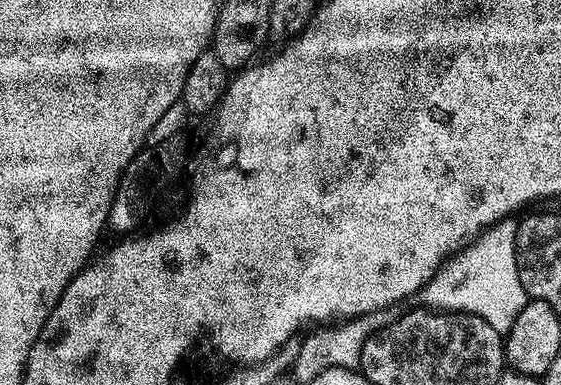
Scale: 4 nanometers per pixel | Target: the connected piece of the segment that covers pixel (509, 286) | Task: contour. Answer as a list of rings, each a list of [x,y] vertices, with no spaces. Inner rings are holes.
[[[513,219],[496,221],[488,229],[481,230],[464,247],[456,250],[434,274],[424,289],[419,293],[424,304],[434,311],[448,311],[450,313],[470,313],[495,327],[495,331],[502,335],[509,332],[511,323],[523,311],[527,296],[519,281],[519,271],[516,270],[516,229],[518,222]]]

